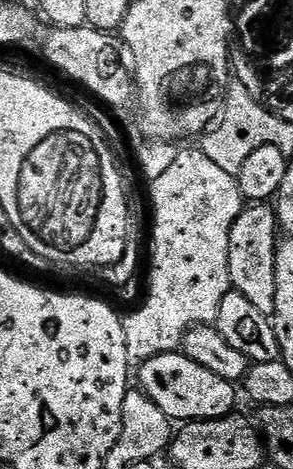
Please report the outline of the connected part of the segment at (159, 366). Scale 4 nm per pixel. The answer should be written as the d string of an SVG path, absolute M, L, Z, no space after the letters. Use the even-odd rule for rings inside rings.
M170 351L138 364L138 390L146 393L172 421L202 421L205 419L226 419L235 407L236 384L225 381L225 377L217 377L217 373L209 373L209 369L197 365L189 356L179 351Z

